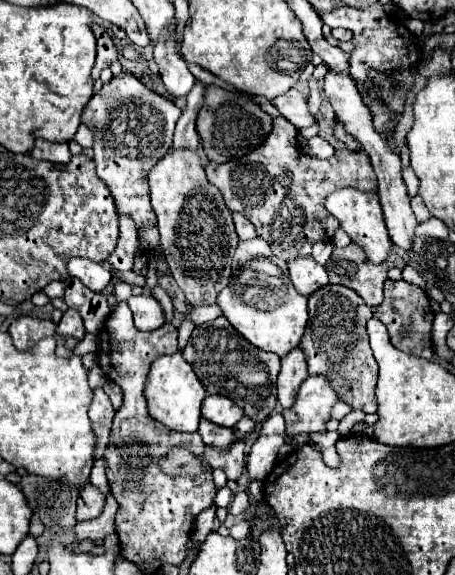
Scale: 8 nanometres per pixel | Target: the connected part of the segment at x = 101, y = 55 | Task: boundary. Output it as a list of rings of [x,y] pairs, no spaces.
[[[93,24],[91,30],[93,30],[95,40],[97,40],[97,62],[95,62],[95,66],[93,66],[93,78],[97,80],[99,74],[101,74],[101,70],[107,68],[107,66],[111,66],[111,64],[117,60],[119,52],[117,52],[111,36],[107,34],[107,30],[105,30],[103,26]]]

